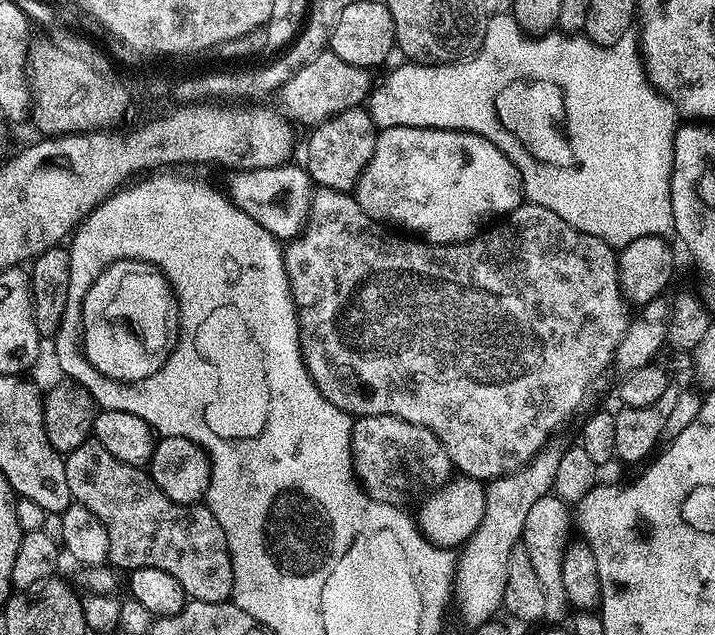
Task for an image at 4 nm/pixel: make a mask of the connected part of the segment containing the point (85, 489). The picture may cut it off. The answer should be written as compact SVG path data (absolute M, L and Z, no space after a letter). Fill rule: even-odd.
M94 438L82 442L78 450L67 453L64 456L64 465L66 482L70 482L73 501L90 510L105 527L109 539L107 559L109 565L113 564L116 568L124 568L123 570L133 568L166 570L166 574L170 574L182 585L185 594L198 602L222 604L232 600L234 570L226 534L222 526L218 526L218 518L214 518L208 507L170 502L170 498L166 498L166 494L158 490L151 475L143 467L114 458L114 454L110 454L110 450L106 450L106 446L102 446Z

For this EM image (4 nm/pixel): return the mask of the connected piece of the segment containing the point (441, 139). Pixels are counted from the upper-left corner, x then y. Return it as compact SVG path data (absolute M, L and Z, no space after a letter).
M394 126L377 135L374 154L356 183L354 195L358 206L385 226L399 226L409 233L419 234L429 244L460 244L471 240L489 222L507 216L520 205L522 181L520 171L498 150L498 146L478 134L445 128Z

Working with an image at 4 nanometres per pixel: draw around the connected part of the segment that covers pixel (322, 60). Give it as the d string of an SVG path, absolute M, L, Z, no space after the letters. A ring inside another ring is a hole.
M326 50L314 58L314 62L306 62L302 70L298 70L278 89L280 108L283 119L296 124L315 126L326 122L331 116L342 114L351 108L359 108L370 95L368 84L369 69L350 66L350 62L342 62L338 54Z

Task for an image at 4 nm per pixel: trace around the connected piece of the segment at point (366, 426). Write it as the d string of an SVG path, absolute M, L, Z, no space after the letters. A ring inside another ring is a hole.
M386 414L353 419L352 461L354 462L356 478L364 491L369 492L378 502L397 506L419 505L433 493L444 488L454 476L450 454L446 454L446 446L442 446L442 442L433 432L422 426L414 426L414 422L406 422L402 418L387 416Z

